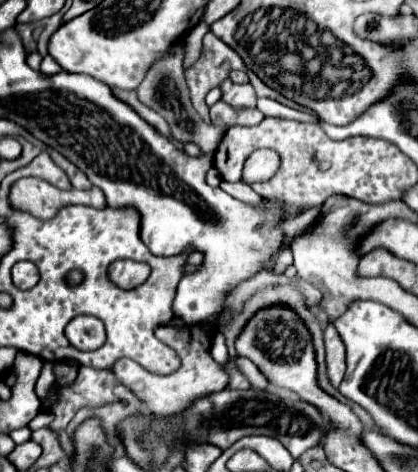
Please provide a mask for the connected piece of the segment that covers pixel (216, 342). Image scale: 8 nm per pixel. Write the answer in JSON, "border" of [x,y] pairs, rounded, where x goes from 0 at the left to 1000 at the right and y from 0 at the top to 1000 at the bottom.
{"border":[[[514,706],[510,718],[505,718],[505,752],[529,773],[543,773],[553,765],[553,756],[543,748],[543,735],[538,735],[538,714],[529,706]]]}

